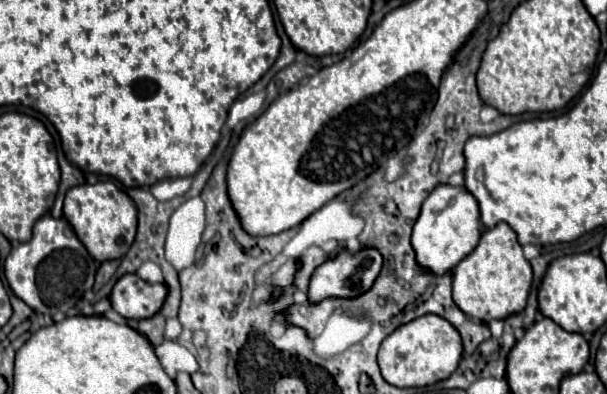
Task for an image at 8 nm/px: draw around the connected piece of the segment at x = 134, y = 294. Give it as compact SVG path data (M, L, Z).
M123 275L111 291L113 309L125 319L149 319L167 299L165 283L147 283L139 275Z

